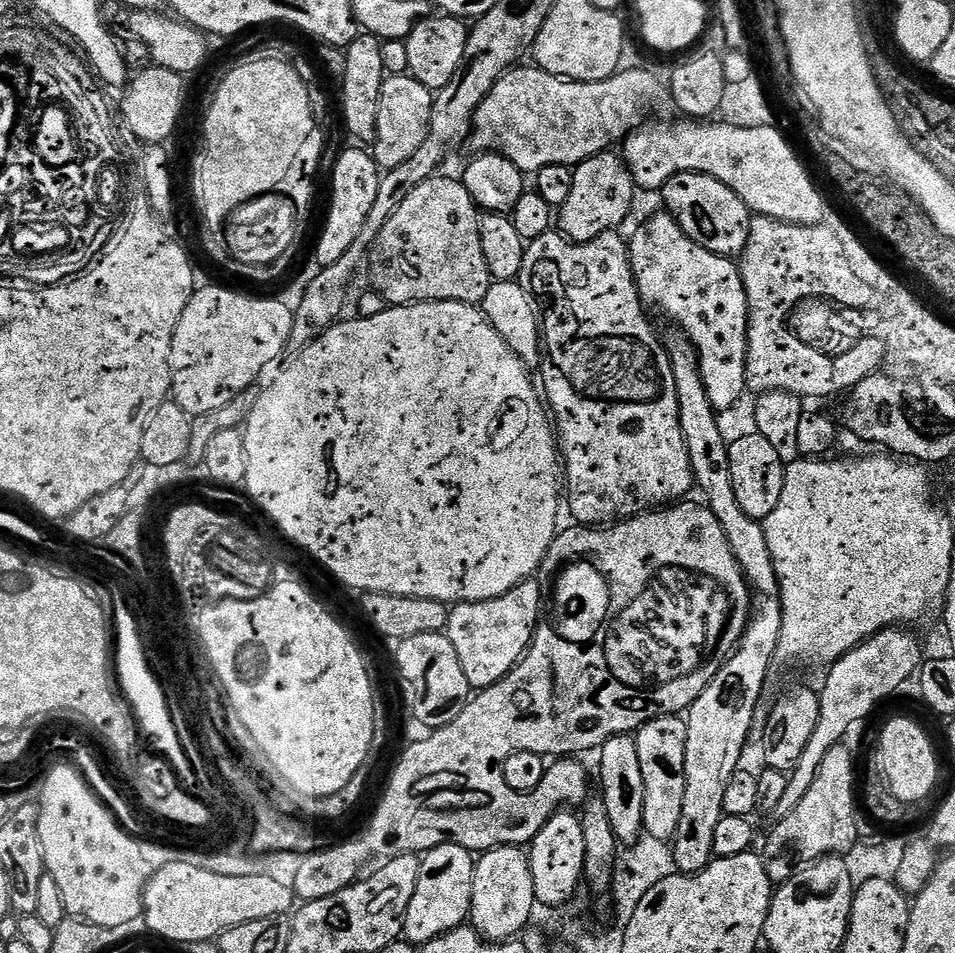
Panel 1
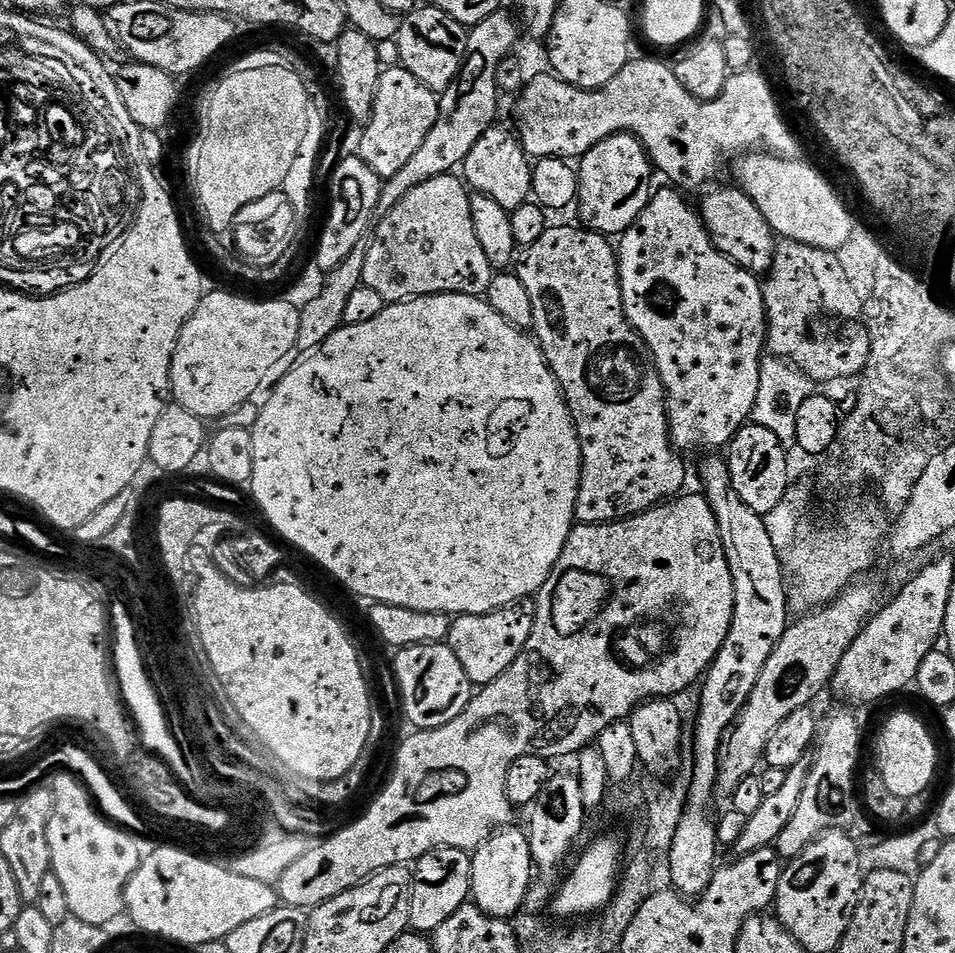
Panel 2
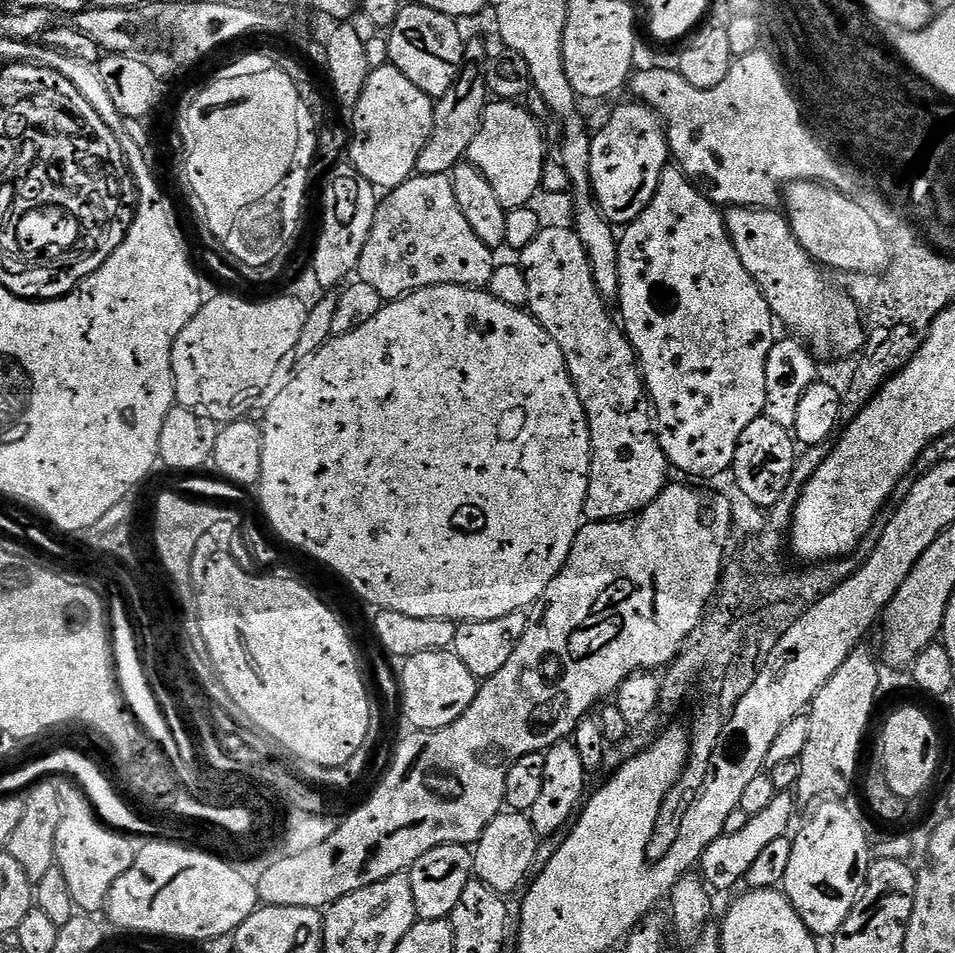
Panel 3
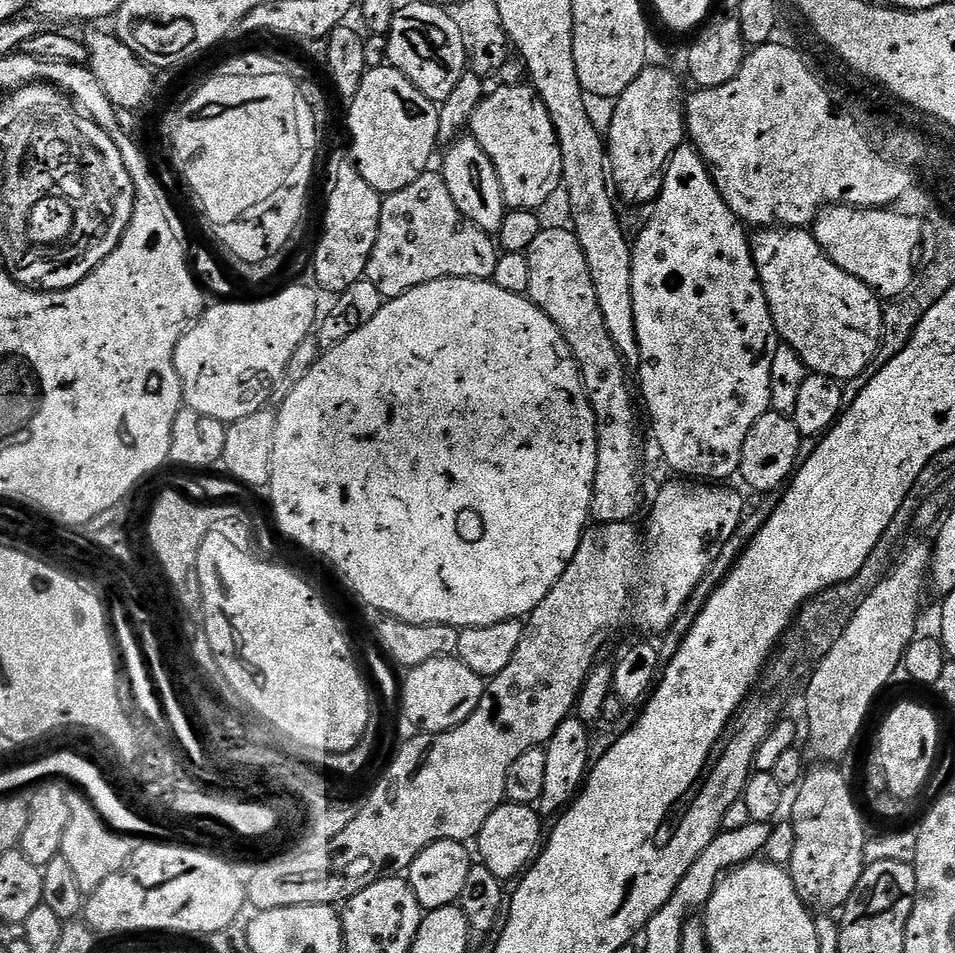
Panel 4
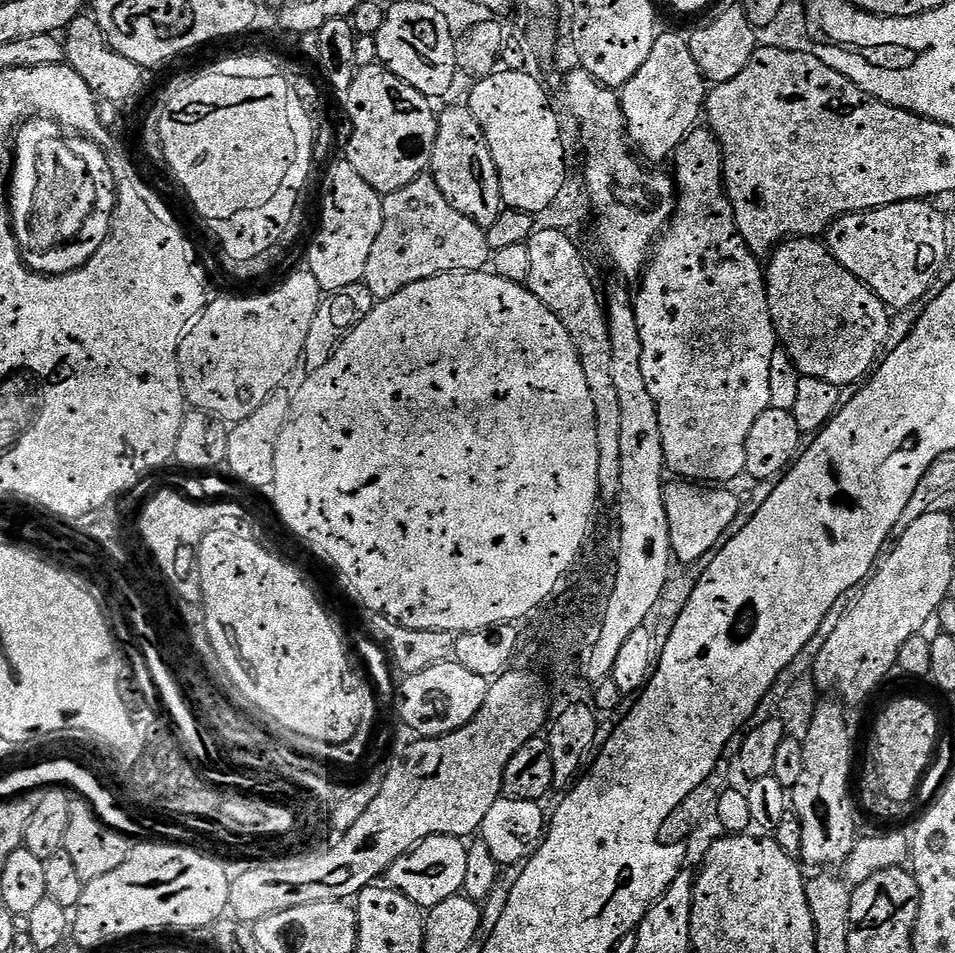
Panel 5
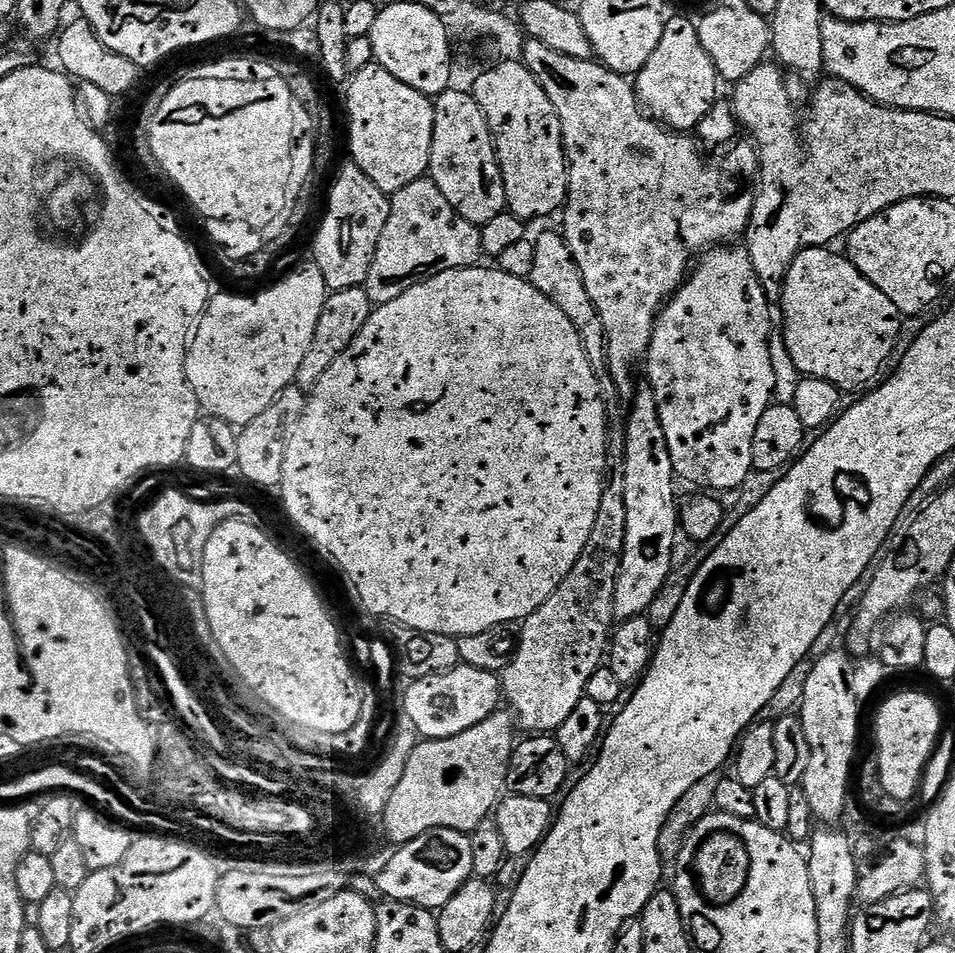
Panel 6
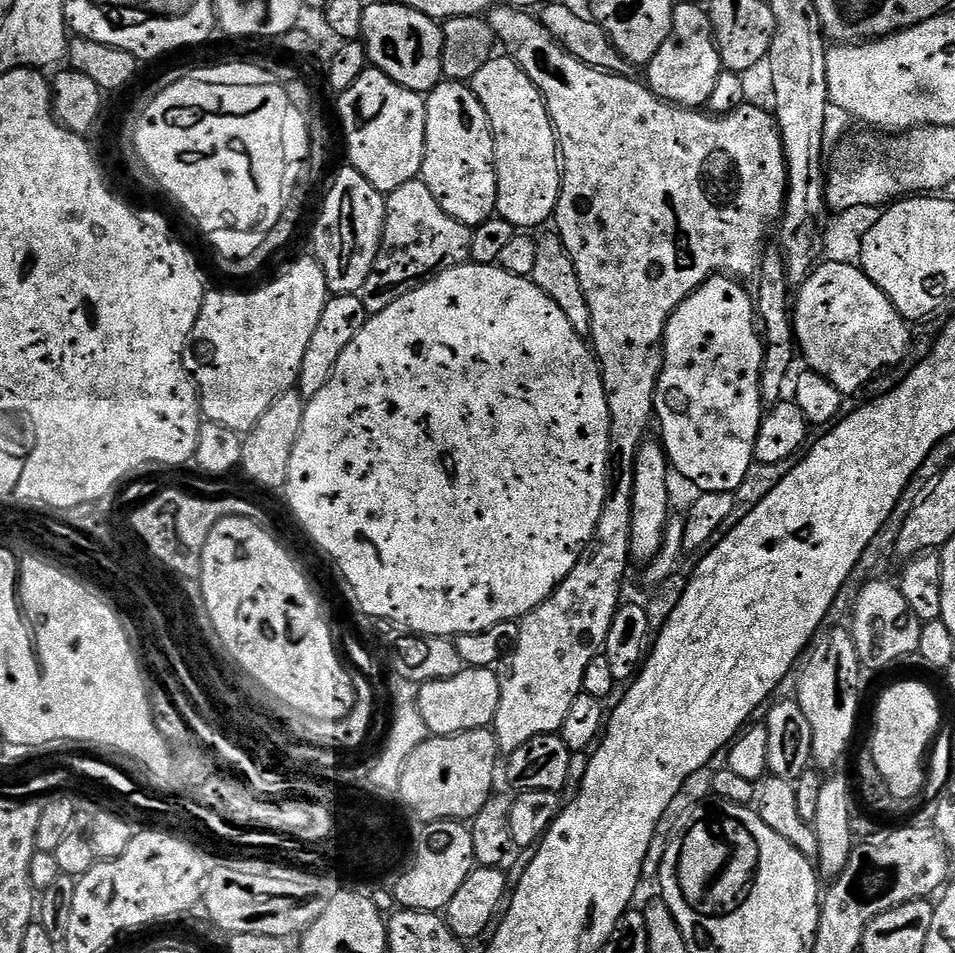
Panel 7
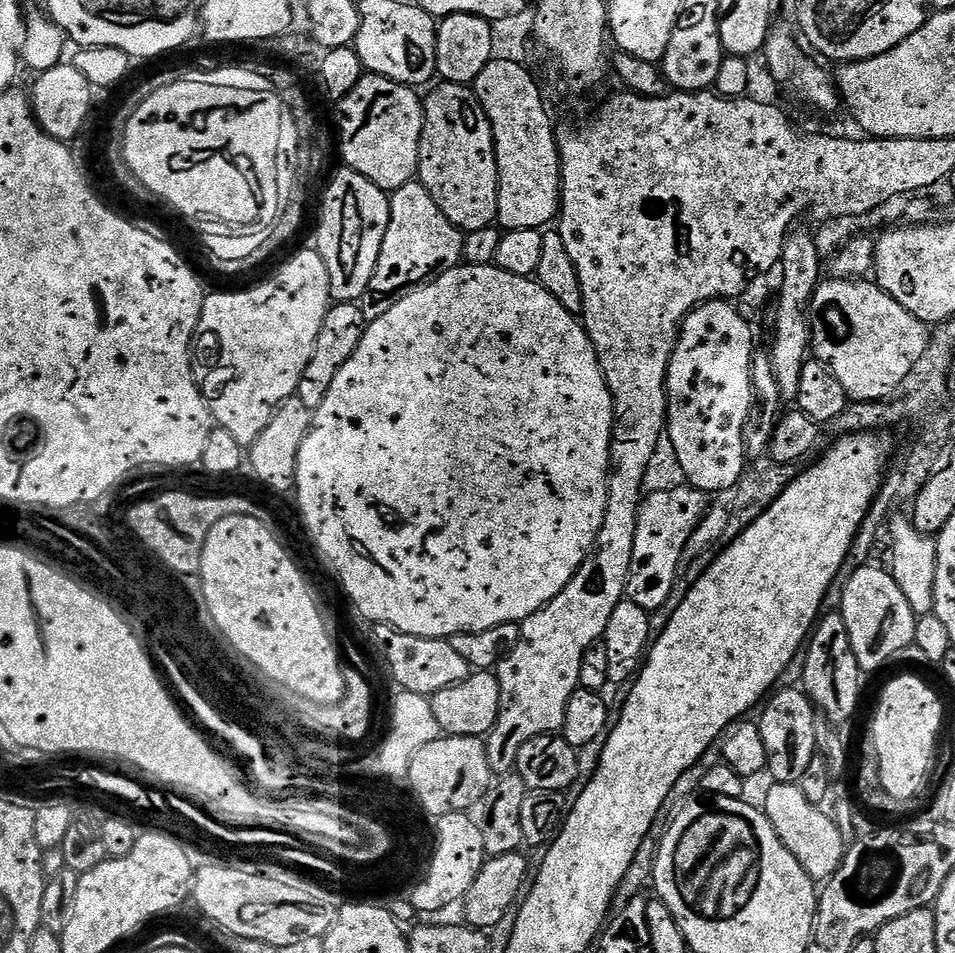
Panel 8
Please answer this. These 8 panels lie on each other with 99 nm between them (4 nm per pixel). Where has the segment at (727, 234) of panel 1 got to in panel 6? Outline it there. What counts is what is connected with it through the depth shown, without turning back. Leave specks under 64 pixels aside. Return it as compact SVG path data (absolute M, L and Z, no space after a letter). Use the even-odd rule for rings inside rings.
M831 247L803 248L790 262L790 270L784 279L780 291L778 307L784 315L782 331L786 350L793 359L794 366L801 377L813 376L822 382L830 382L835 388L860 388L863 384L871 385L880 367L897 351L897 340L902 335L901 317L896 311L894 302L878 290L863 276L850 261L847 255L831 252Z

